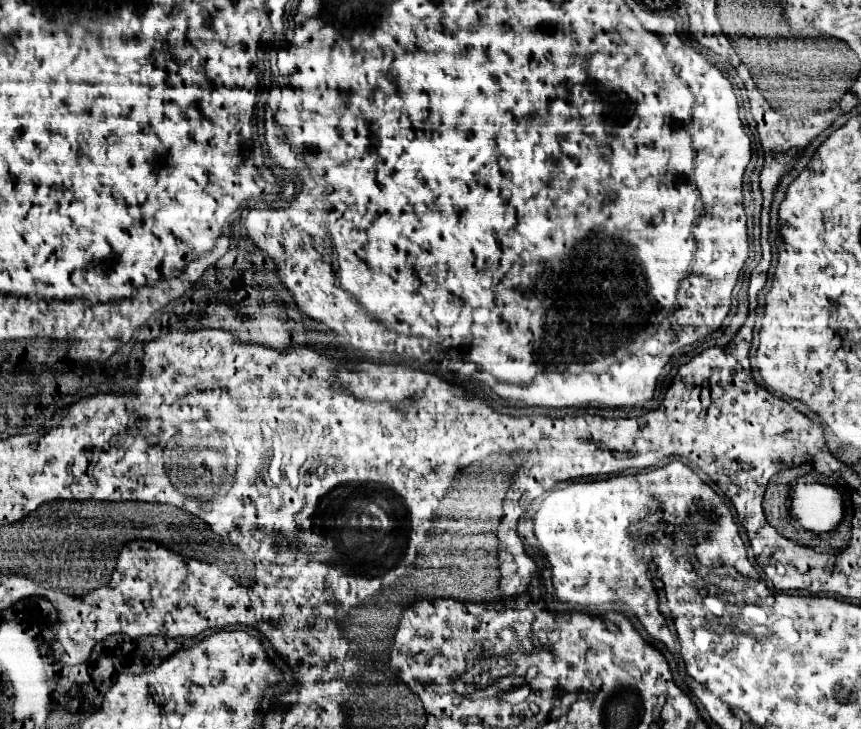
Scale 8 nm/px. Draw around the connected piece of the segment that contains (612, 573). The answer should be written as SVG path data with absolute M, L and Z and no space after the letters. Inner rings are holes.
M679 460L672 461L666 466L644 471L642 474L634 476L616 476L616 478L606 478L606 480L594 480L594 482L582 482L576 480L566 488L552 490L540 504L540 510L534 516L534 534L540 542L540 548L544 550L546 560L550 562L552 570L552 586L554 586L554 596L560 602L566 604L580 604L580 606L602 606L610 602L624 602L628 604L628 610L642 622L646 632L650 626L656 626L662 630L660 638L662 640L672 640L670 626L666 626L666 620L662 614L658 614L658 598L654 598L654 584L652 576L646 568L644 562L644 552L642 546L636 546L630 536L628 536L628 524L636 520L648 520L648 522L682 522L686 514L690 512L690 504L694 496L702 496L714 502L714 506L720 512L720 526L710 532L710 542L700 542L698 546L698 558L702 560L704 566L718 567L736 564L738 558L742 558L742 566L750 566L750 562L744 562L746 558L746 548L738 536L738 528L734 524L734 518L726 506L718 506L716 502L716 492L706 486L700 478L685 464Z

